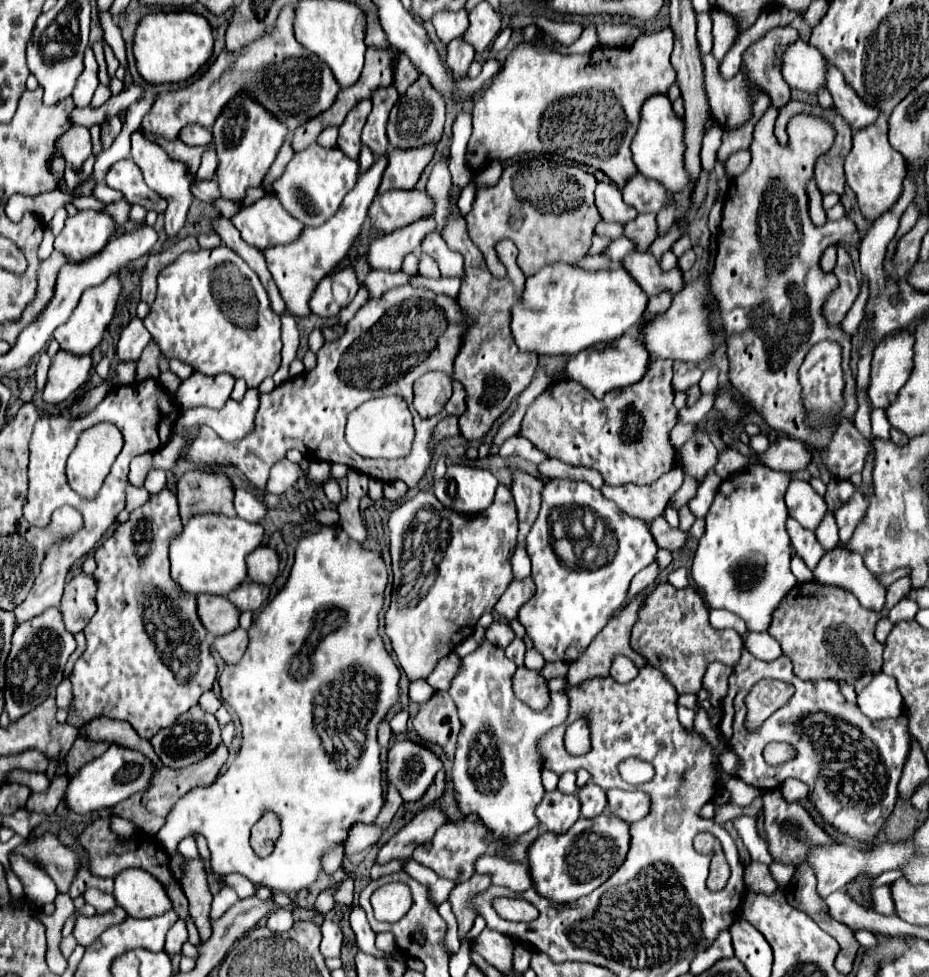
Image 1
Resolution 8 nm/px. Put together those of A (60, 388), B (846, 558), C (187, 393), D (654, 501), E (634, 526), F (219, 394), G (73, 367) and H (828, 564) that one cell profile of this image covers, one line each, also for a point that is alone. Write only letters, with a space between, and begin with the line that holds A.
A G
B H
C F
D
E

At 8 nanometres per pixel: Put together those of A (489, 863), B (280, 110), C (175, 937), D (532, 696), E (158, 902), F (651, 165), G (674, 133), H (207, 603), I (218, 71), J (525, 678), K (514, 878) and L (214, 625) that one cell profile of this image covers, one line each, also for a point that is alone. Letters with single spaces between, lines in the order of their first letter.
A K
B I
C
D J
E
F G
H L

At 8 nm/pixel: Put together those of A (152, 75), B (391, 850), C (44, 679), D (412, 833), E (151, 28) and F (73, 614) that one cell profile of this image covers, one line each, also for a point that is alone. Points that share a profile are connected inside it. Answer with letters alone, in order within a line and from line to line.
A E
B D
C
F

